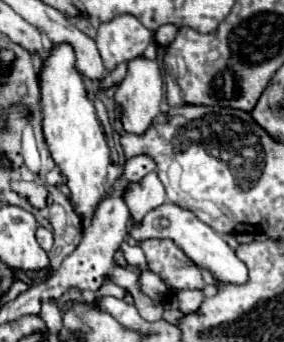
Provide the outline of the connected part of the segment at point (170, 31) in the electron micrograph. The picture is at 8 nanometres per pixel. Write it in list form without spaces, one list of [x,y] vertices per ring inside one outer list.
[[[165,24],[155,32],[155,42],[159,46],[169,46],[175,40],[175,36],[177,36],[177,28],[173,24]]]

